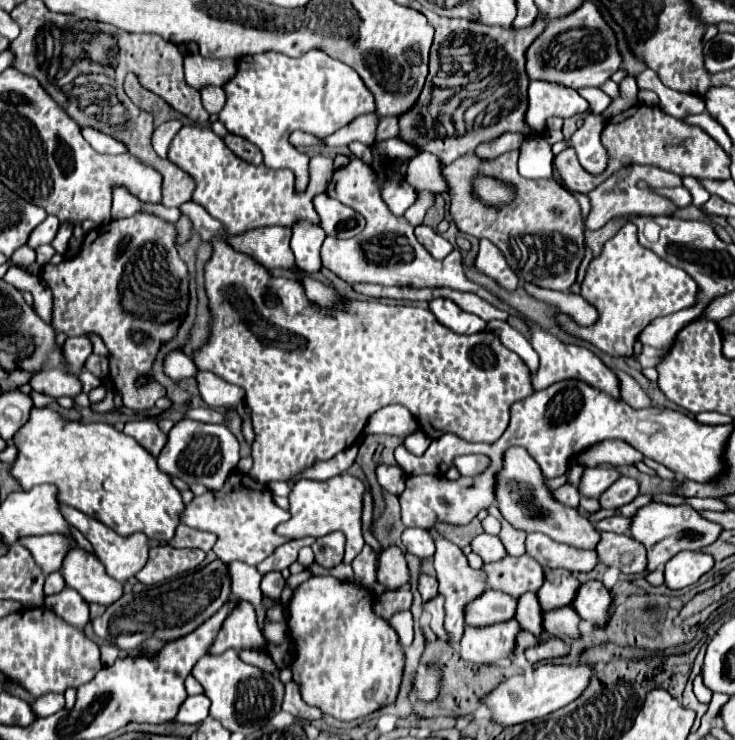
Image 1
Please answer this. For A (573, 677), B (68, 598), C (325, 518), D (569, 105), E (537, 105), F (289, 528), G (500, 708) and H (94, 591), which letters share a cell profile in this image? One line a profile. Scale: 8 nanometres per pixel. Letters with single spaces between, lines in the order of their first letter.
A G
B
C F
D E
H

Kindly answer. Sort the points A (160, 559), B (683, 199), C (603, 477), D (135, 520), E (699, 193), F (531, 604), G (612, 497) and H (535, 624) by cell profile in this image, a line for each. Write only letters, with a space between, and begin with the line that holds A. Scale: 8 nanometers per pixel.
A
B
C
D
E
F H
G

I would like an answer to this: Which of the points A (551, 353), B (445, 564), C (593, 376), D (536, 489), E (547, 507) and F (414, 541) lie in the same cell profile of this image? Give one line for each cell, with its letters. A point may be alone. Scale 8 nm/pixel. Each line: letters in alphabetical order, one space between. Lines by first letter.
A C
B
D E
F

